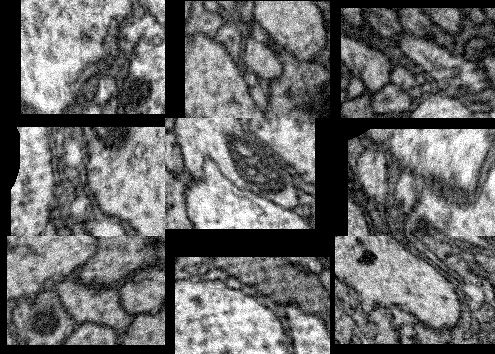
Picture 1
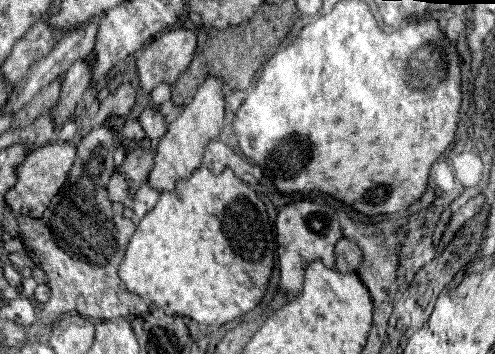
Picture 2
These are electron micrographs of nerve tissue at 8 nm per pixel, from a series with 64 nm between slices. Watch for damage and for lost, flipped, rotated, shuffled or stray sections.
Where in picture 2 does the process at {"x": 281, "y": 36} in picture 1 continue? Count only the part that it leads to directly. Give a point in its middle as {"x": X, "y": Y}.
{"x": 44, "y": 173}

